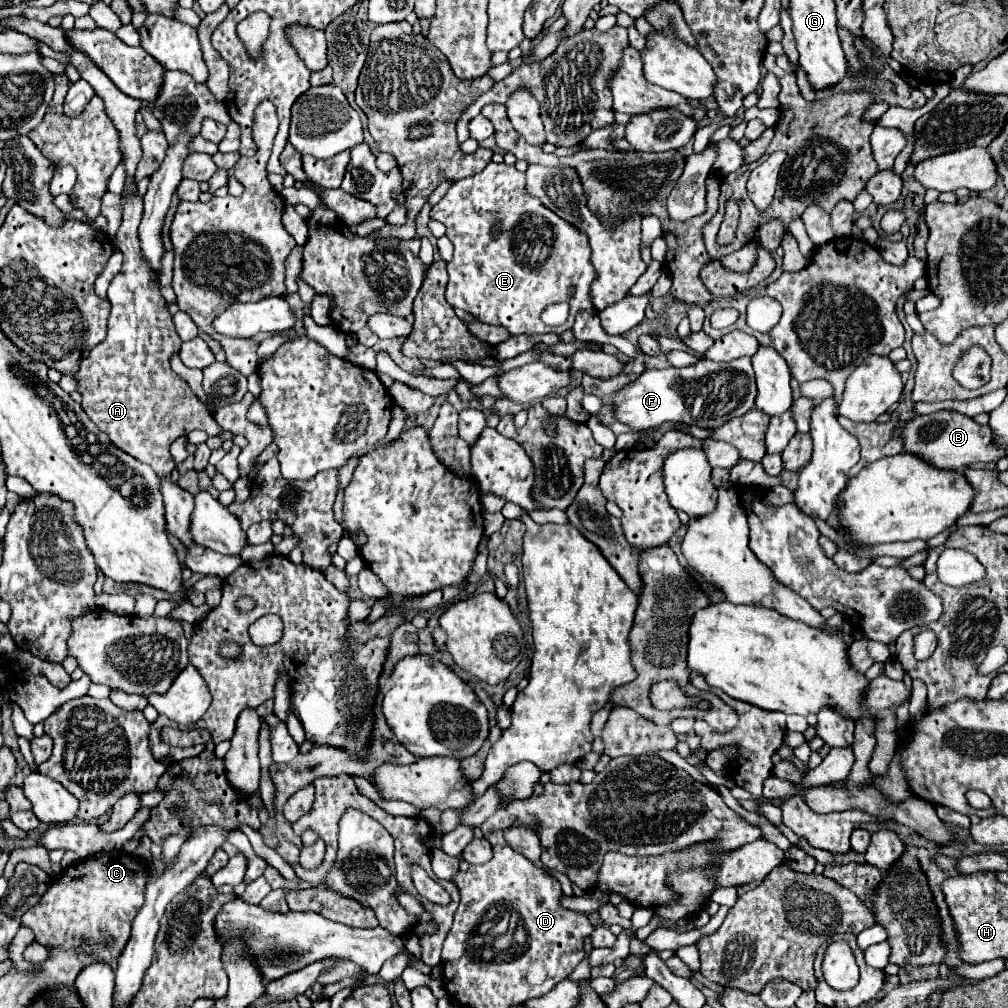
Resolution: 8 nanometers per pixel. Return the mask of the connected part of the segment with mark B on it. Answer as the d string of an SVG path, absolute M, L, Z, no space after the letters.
M938 411L920 415L902 427L900 437L904 439L904 451L920 455L940 469L964 469L976 461L998 461L1006 455L1006 449L994 443L992 429L978 425L970 417L958 411Z

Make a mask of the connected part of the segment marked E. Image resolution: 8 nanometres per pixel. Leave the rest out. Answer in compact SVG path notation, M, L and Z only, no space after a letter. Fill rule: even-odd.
M490 163L478 175L468 179L460 179L452 183L448 193L442 197L438 205L432 207L430 217L442 221L446 225L446 237L454 245L454 259L448 263L448 287L446 299L452 307L460 307L466 313L474 315L478 321L488 325L500 325L510 335L542 335L542 333L562 333L574 325L574 317L580 309L590 309L588 285L592 283L594 269L590 263L588 237L584 233L576 233L572 225L566 225L564 219L556 217L550 209L544 209L540 201L528 197L524 193L524 173L506 163ZM494 221L504 225L504 233L498 239L490 237L490 227ZM576 287L574 297L570 299L570 315L568 321L560 327L548 327L542 323L540 313L552 303L560 303L568 299L568 289Z

